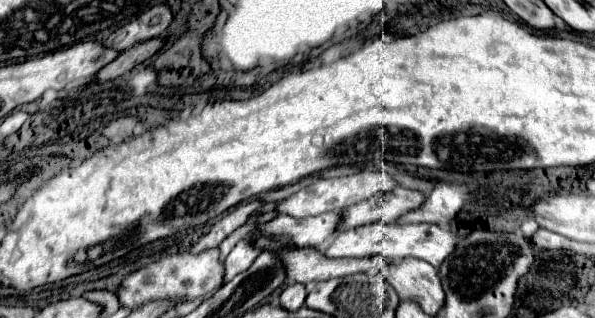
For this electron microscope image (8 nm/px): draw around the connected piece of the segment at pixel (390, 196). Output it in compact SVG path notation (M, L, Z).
M395 187L385 193L377 193L371 199L365 199L351 209L343 211L343 221L341 221L341 231L353 229L357 225L367 225L373 221L385 221L393 223L401 215L421 207L425 201L425 195L415 189L403 189Z

